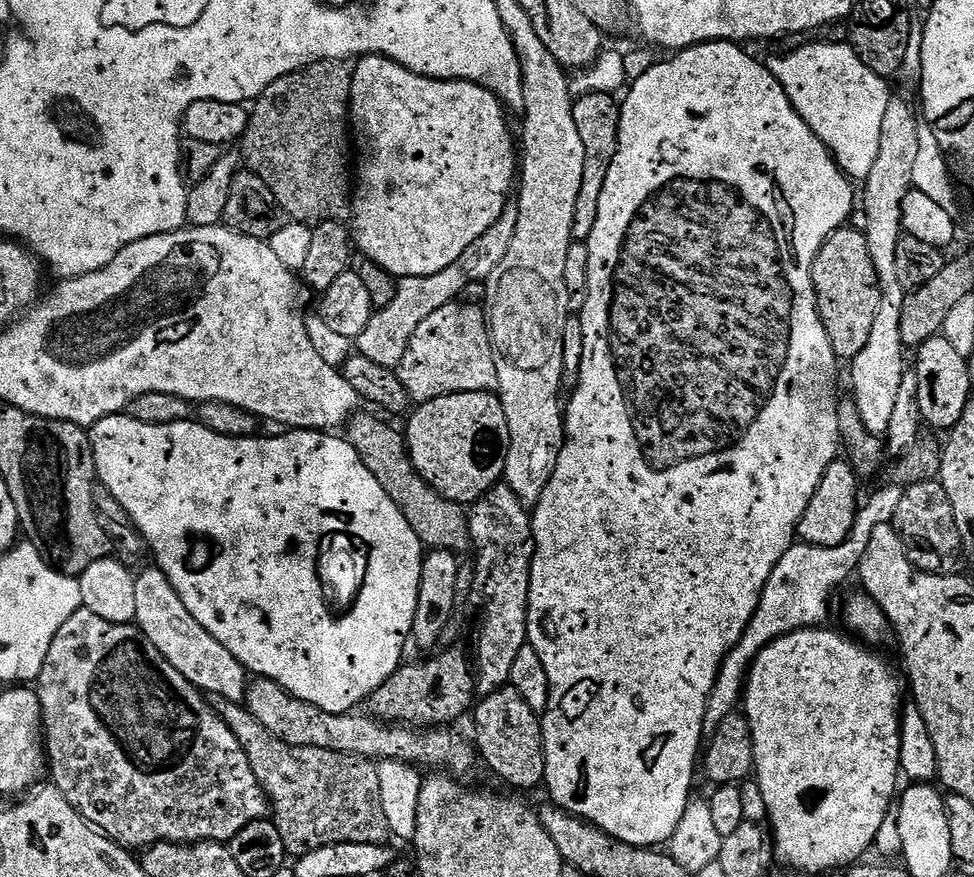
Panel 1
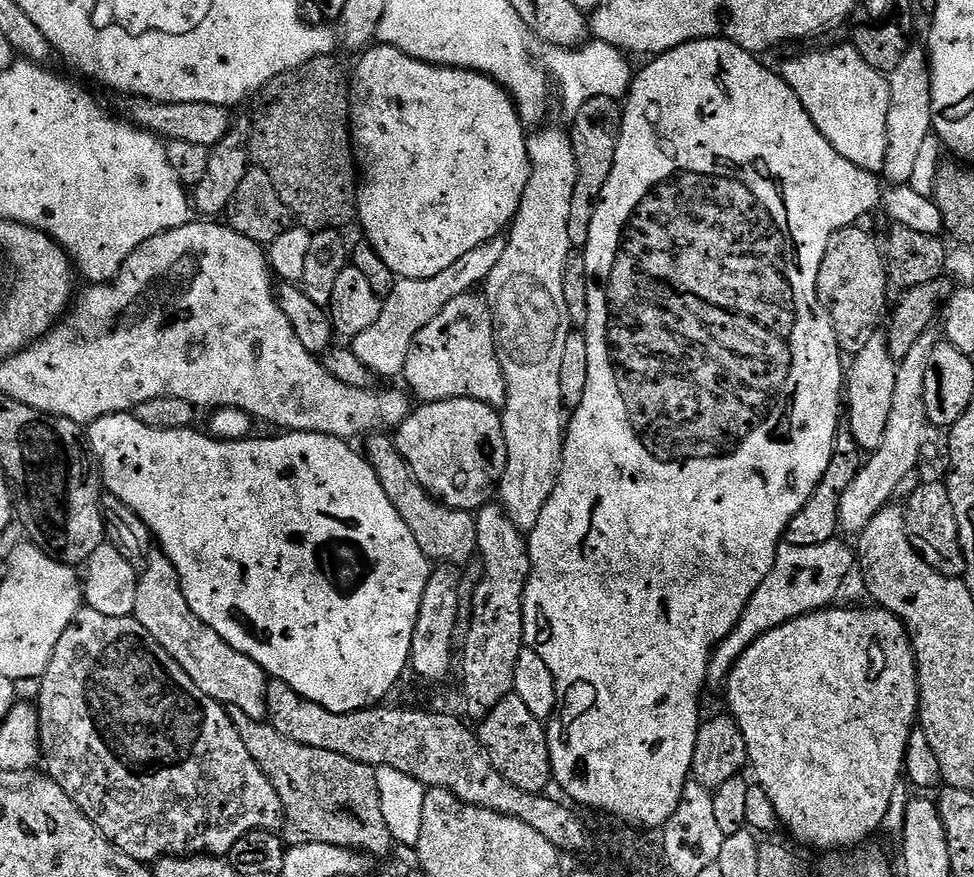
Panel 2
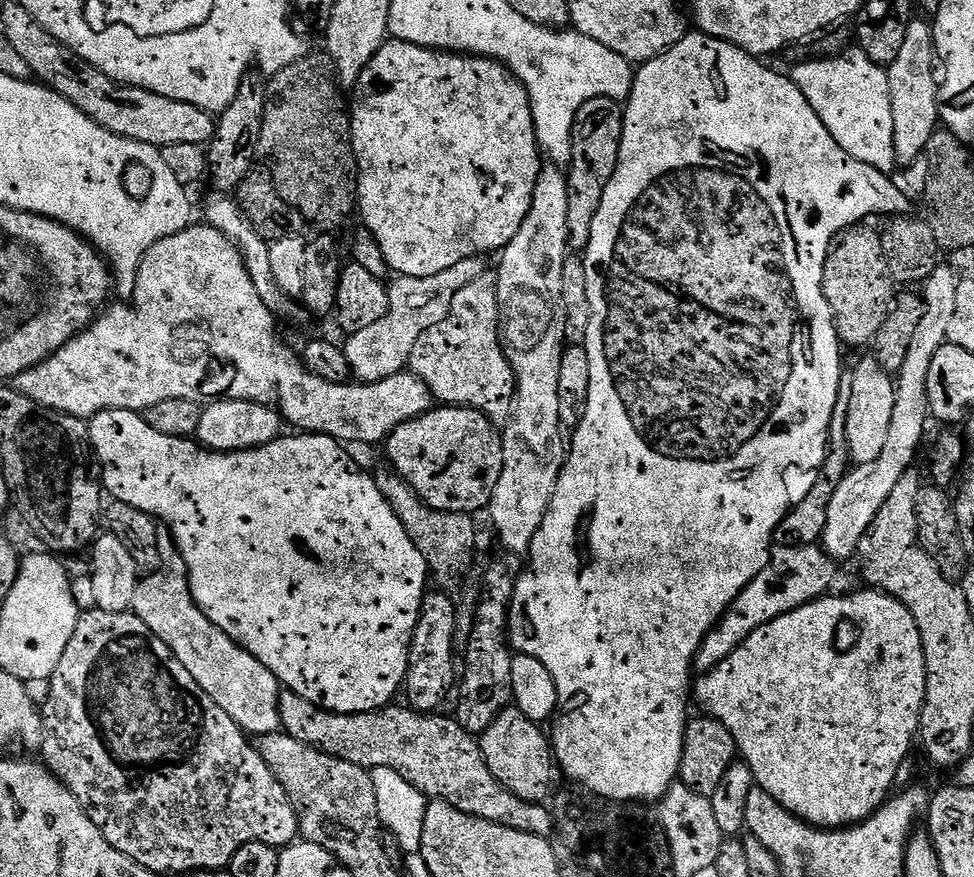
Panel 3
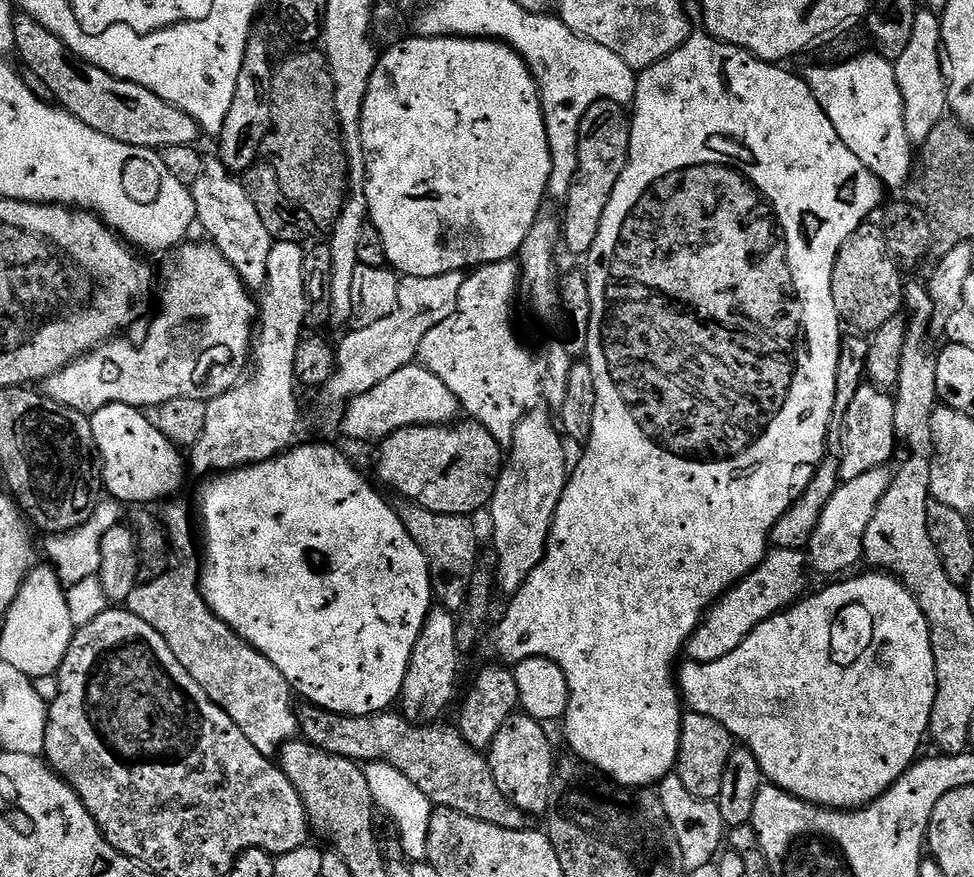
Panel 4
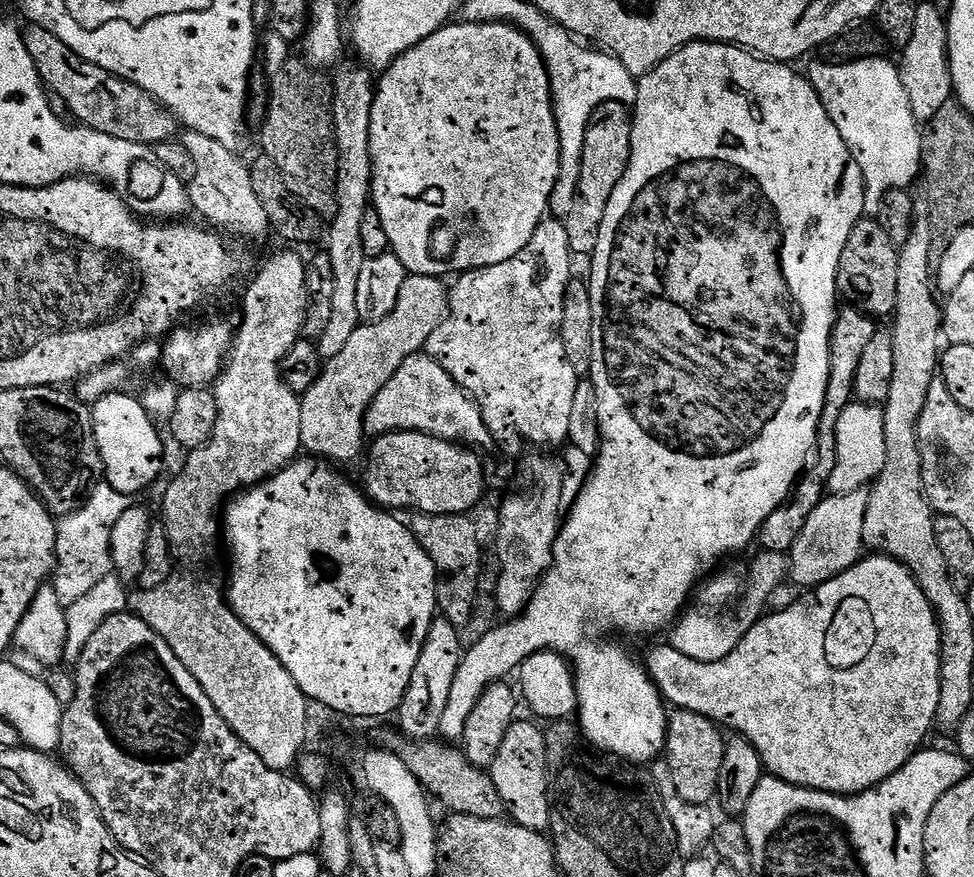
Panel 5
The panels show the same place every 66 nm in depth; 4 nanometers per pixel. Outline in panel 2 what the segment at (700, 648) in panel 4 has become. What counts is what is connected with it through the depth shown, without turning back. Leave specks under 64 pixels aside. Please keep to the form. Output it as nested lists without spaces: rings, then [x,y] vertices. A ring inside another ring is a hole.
[[[839,539],[818,546],[794,546],[787,542],[781,543],[770,574],[766,574],[762,586],[754,590],[754,598],[750,598],[746,610],[742,610],[742,618],[738,618],[738,626],[734,626],[734,630],[730,630],[728,637],[712,650],[712,656],[708,659],[707,687],[709,689],[725,687],[738,658],[742,658],[746,649],[758,638],[762,638],[762,634],[794,618],[802,618],[811,612],[820,612],[835,601],[832,599],[839,594],[844,579],[851,574],[852,568],[854,572],[858,564],[857,553],[853,549],[852,553],[846,545],[840,543]]]

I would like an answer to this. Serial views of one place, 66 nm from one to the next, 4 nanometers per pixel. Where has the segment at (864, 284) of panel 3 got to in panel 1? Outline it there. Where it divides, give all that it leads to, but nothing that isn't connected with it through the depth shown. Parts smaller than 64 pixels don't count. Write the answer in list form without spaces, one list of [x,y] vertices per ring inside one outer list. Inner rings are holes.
[[[845,226],[831,232],[818,250],[812,267],[812,285],[816,291],[816,305],[822,318],[822,326],[830,338],[837,361],[851,362],[862,354],[874,318],[878,315],[880,283],[878,270],[874,270],[874,258],[870,258],[870,246],[859,227]]]

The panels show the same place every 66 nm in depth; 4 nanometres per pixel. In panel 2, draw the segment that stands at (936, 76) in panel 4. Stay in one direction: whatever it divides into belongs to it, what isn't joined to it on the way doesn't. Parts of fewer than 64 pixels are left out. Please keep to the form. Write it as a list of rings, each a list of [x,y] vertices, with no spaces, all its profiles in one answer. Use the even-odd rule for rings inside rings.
[[[909,47],[907,54],[894,66],[892,72],[887,73],[888,89],[890,90],[890,110],[886,118],[888,127],[888,145],[886,146],[886,162],[882,173],[883,179],[889,180],[889,185],[904,186],[907,185],[910,174],[914,174],[914,166],[918,159],[918,154],[922,150],[922,142],[933,135],[932,130],[932,79],[930,77],[930,65],[928,62],[928,53],[923,47]]]

